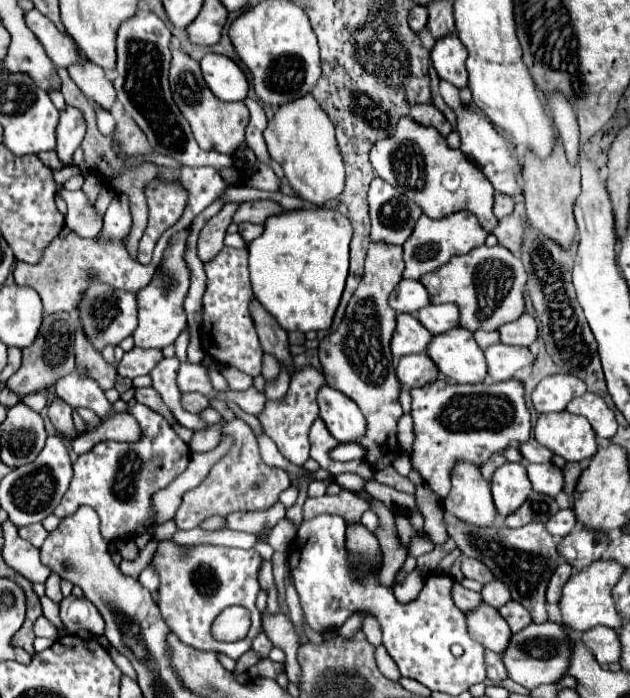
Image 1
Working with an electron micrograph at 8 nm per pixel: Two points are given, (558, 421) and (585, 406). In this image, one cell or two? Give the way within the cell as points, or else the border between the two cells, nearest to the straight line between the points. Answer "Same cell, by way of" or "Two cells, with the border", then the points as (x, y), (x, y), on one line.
Two cells, with the border (566, 409), (571, 414), (587, 418), (589, 424), (591, 424), (596, 432), (596, 437), (599, 441)

